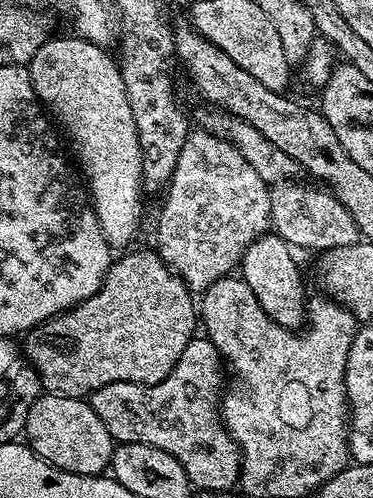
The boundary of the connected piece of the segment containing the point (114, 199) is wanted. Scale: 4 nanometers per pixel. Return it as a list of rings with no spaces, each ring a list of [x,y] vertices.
[[[77,36],[69,37],[43,41],[40,52],[36,52],[36,56],[28,63],[30,79],[34,91],[38,93],[38,101],[49,111],[53,121],[66,129],[106,242],[118,248],[133,238],[142,216],[142,153],[136,134],[136,120],[132,118],[132,104],[128,102],[128,92],[124,88],[122,71],[118,69],[117,61],[111,55],[109,58],[106,55],[109,53],[103,47]]]

